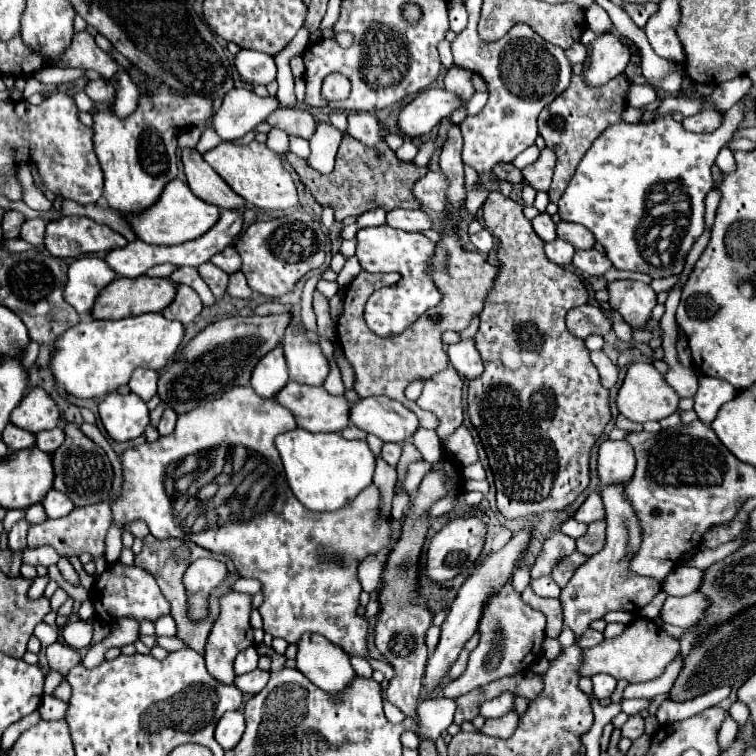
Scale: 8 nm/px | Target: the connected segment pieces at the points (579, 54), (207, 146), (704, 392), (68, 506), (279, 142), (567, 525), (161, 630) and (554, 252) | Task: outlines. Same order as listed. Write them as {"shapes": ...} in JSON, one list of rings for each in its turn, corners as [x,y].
{"shapes":[[[[575,43],[571,49],[565,51],[565,55],[567,55],[567,59],[569,59],[573,65],[575,65],[575,63],[583,63],[585,57],[587,57],[587,47],[585,47],[583,43]]],[[[205,129],[203,131],[203,135],[201,135],[201,139],[199,139],[199,143],[197,143],[197,151],[203,155],[203,153],[207,153],[207,151],[211,151],[213,147],[217,147],[221,143],[221,139],[219,139],[219,135],[215,135],[215,131],[213,129]]],[[[701,375],[699,391],[695,395],[695,411],[697,411],[699,419],[705,425],[711,425],[715,415],[717,415],[717,411],[721,409],[721,405],[731,401],[735,395],[737,395],[737,391],[725,379]]],[[[51,489],[47,493],[47,497],[43,501],[43,507],[45,507],[47,515],[53,517],[53,519],[55,517],[65,517],[65,515],[69,515],[75,509],[73,501],[67,495],[61,495],[61,491],[55,491],[55,489]]],[[[271,129],[271,131],[267,133],[267,145],[269,145],[275,153],[283,155],[283,153],[289,151],[289,137],[287,137],[287,133],[281,131],[281,129]]],[[[569,519],[569,521],[565,521],[565,523],[561,525],[561,533],[569,535],[569,537],[573,537],[573,539],[585,535],[585,531],[587,531],[587,525],[585,525],[585,523],[577,523],[575,519]]],[[[161,615],[157,621],[155,621],[155,629],[157,629],[157,635],[175,635],[175,621],[171,615]]],[[[553,239],[553,241],[545,243],[545,255],[549,257],[549,261],[553,261],[557,265],[569,265],[575,255],[575,247],[567,241]]]]}

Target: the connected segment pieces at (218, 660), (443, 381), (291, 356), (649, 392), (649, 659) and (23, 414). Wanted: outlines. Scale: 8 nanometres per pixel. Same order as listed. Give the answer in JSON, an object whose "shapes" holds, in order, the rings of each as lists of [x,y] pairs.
{"shapes":[[[[225,593],[219,597],[219,617],[215,619],[211,633],[207,637],[207,671],[221,683],[233,683],[235,671],[233,671],[233,659],[243,649],[251,647],[253,641],[253,629],[249,625],[249,613],[251,613],[251,595],[243,593]]],[[[449,365],[445,371],[433,375],[433,379],[425,381],[425,389],[417,399],[417,405],[435,413],[439,419],[437,435],[443,441],[463,423],[463,407],[461,407],[461,375]]],[[[289,325],[283,339],[283,353],[289,369],[289,379],[299,385],[319,387],[329,375],[329,359],[323,355],[321,347],[313,343],[305,329],[299,325]]],[[[637,361],[627,369],[625,381],[617,395],[619,413],[623,413],[627,419],[637,421],[637,423],[661,421],[663,417],[677,411],[677,403],[679,403],[677,391],[673,391],[673,387],[667,387],[665,377],[653,367],[653,363],[645,363],[645,361]]],[[[639,617],[631,621],[625,631],[619,637],[613,639],[603,639],[599,645],[591,649],[583,649],[581,655],[581,667],[579,675],[581,677],[593,677],[597,673],[607,673],[615,679],[627,679],[629,683],[641,683],[655,679],[663,673],[665,665],[675,659],[679,653],[679,641],[669,637],[655,621],[647,617]]],[[[33,387],[11,415],[13,425],[31,433],[53,429],[59,425],[59,419],[61,417],[55,401],[41,387]]]]}

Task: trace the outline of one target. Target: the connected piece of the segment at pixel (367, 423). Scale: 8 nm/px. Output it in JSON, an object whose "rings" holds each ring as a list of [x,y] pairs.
{"rings":[[[365,397],[359,403],[351,405],[351,423],[363,429],[365,433],[377,435],[383,443],[405,443],[419,429],[419,419],[403,403],[397,403],[389,397]]]}

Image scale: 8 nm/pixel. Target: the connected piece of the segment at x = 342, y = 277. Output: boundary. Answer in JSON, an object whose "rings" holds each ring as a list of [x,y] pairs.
{"rings":[[[351,257],[351,259],[347,259],[347,263],[343,265],[343,269],[339,271],[339,277],[337,277],[337,283],[339,283],[339,287],[341,289],[345,289],[357,275],[359,275],[359,271],[361,271],[361,265],[359,261],[357,261],[357,257]]]}

